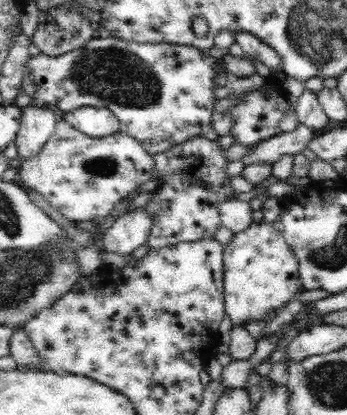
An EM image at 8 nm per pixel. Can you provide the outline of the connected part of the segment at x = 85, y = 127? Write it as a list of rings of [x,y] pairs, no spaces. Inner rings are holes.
[[[84,106],[65,113],[64,118],[90,137],[101,138],[120,132],[120,120],[108,108]]]

